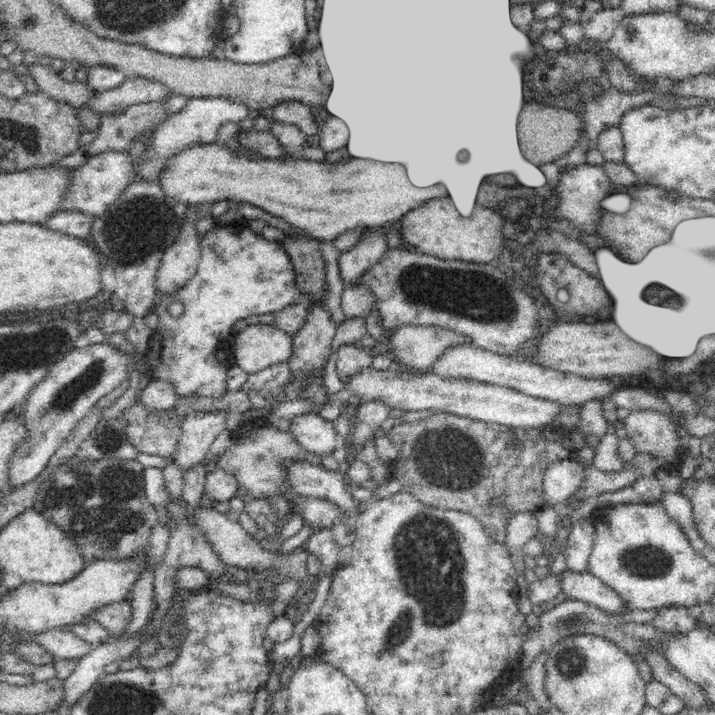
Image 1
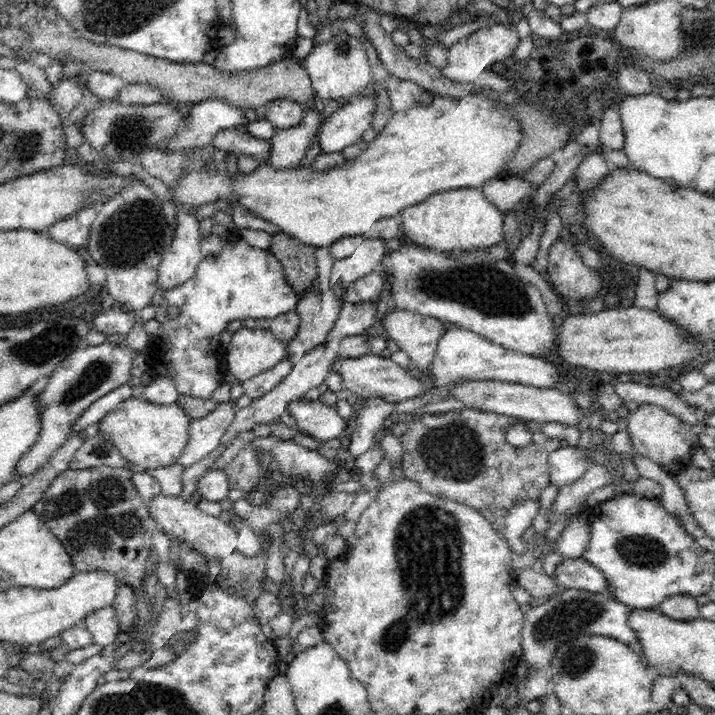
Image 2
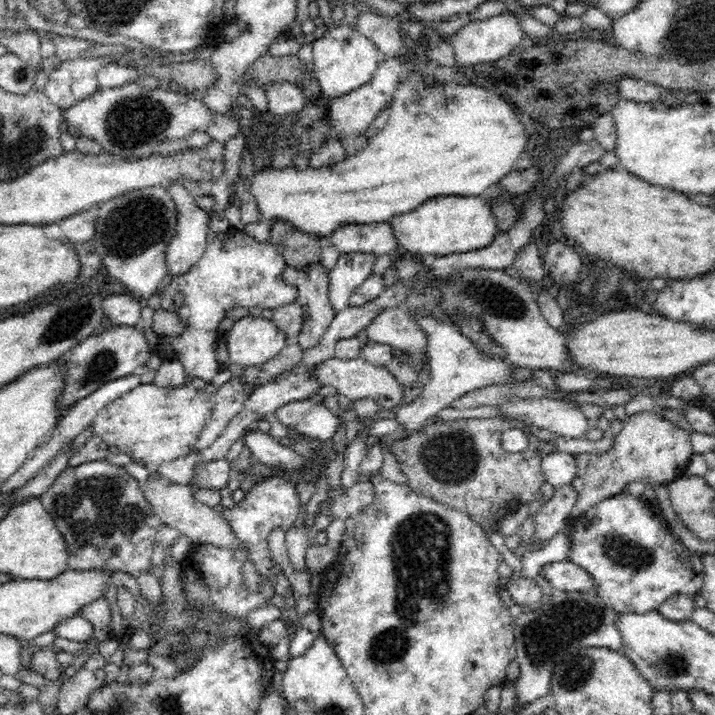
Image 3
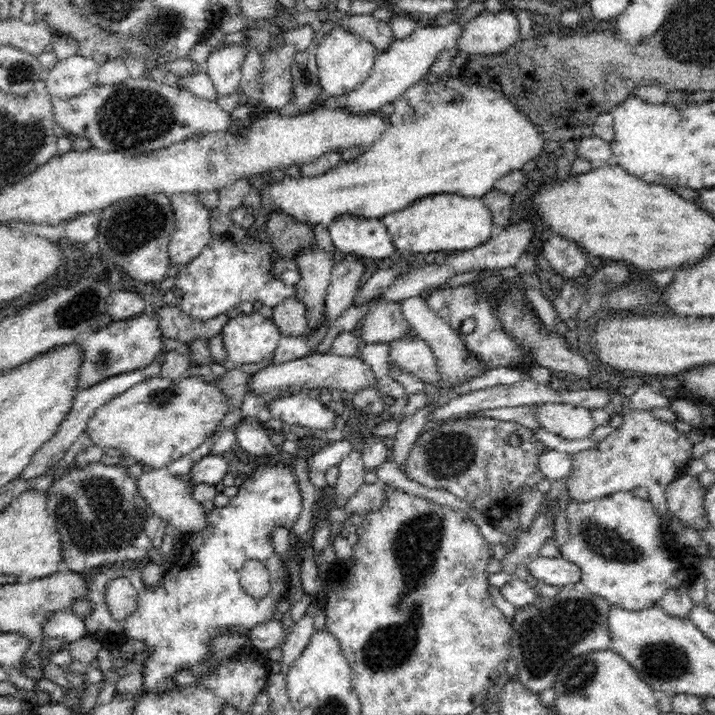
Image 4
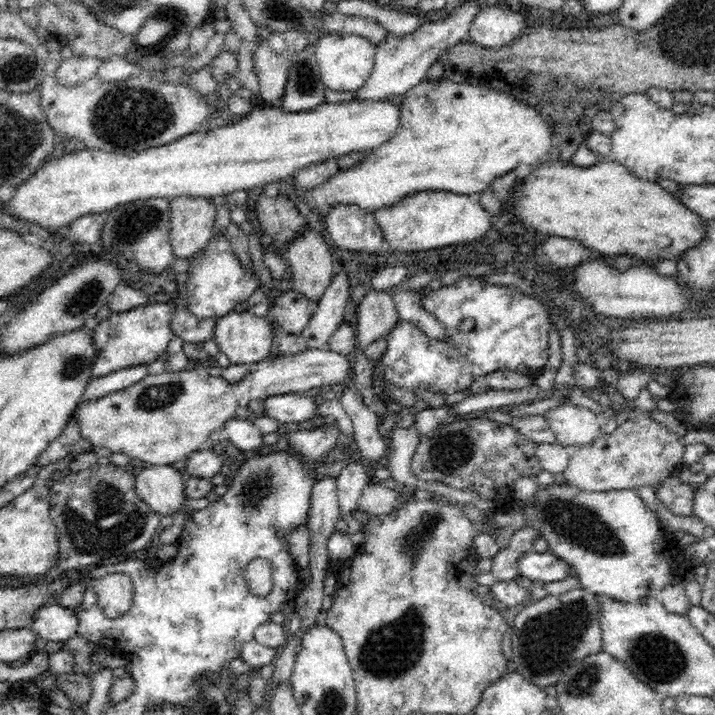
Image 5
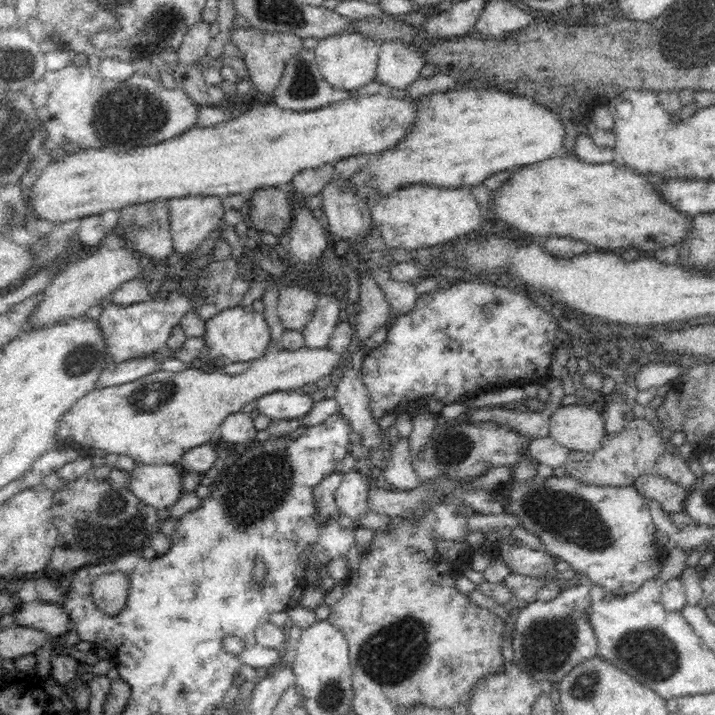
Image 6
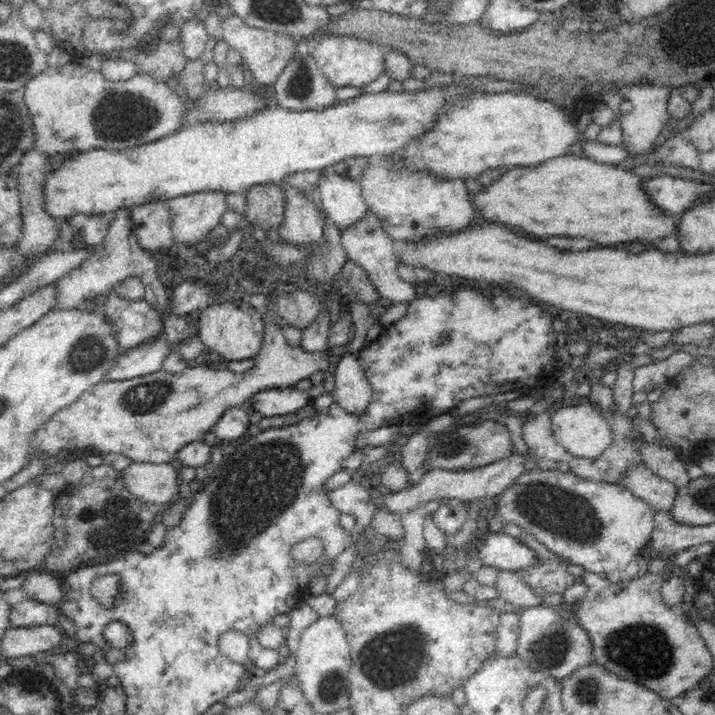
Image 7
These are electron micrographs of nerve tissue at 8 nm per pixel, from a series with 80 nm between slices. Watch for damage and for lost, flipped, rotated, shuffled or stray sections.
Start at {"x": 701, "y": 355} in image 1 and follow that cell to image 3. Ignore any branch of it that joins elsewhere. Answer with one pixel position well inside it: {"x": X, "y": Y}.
{"x": 710, "y": 304}

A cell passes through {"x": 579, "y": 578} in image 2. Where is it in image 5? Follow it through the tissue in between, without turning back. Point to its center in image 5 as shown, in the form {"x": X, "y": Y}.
{"x": 542, "y": 568}

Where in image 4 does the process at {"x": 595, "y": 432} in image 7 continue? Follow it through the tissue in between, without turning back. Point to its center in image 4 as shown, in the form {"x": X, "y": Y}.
{"x": 567, "y": 421}

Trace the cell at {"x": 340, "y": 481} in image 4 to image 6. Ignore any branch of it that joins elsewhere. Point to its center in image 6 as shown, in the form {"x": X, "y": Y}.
{"x": 352, "y": 497}

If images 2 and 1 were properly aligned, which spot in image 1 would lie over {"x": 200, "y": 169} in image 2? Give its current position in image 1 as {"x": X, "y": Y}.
{"x": 204, "y": 162}

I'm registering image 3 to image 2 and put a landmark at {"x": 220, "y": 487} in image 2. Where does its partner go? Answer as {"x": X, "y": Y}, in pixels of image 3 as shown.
{"x": 224, "y": 480}

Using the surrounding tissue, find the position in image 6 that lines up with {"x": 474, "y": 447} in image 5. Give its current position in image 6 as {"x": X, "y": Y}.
{"x": 474, "y": 447}

